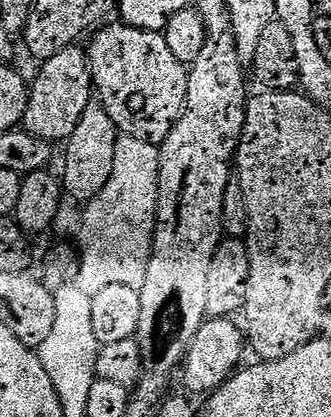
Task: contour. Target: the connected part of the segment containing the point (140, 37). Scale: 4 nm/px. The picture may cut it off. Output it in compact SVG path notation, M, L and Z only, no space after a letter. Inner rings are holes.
M125 23L117 24L107 24L89 38L93 92L102 108L108 111L119 134L161 146L186 110L190 78L187 66L181 65L171 55L172 51L162 33L137 29Z

